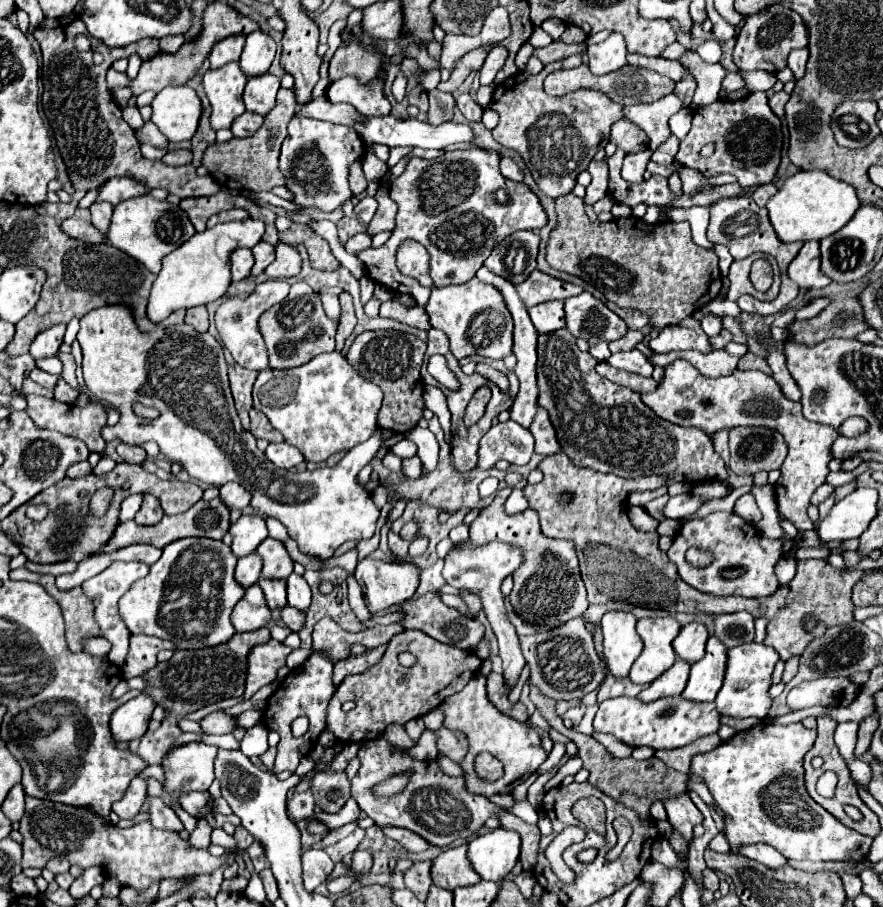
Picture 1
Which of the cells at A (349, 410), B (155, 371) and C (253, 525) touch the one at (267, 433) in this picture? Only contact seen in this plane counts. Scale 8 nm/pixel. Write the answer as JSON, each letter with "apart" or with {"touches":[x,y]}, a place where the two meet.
{"A":{"touches":[269,421]},"B":{"touches":[252,433]},"C":"apart"}

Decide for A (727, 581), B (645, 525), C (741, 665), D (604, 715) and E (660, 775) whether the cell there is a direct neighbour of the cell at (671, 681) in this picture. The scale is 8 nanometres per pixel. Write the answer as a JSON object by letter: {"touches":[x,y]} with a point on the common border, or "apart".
{"A":"apart","B":"apart","C":"apart","D":{"touches":[656,699]},"E":"apart"}

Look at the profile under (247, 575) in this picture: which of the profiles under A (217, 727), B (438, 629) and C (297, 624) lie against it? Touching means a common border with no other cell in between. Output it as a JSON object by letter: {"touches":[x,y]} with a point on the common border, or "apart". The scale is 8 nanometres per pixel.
{"A":"apart","B":"apart","C":"apart"}

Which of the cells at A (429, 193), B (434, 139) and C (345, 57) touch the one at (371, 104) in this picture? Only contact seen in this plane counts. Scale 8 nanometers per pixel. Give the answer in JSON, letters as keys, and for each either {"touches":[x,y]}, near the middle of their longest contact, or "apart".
{"A":"apart","B":{"touches":[377,115]},"C":{"touches":[356,76]}}

